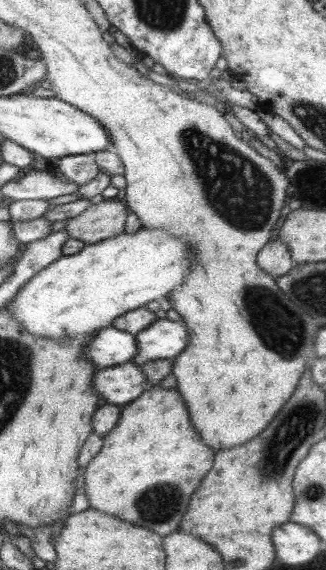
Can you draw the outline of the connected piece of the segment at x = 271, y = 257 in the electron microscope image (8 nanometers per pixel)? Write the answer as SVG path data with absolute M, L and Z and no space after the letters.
M278 238L269 240L257 256L257 265L274 278L291 272L296 264L287 245Z

